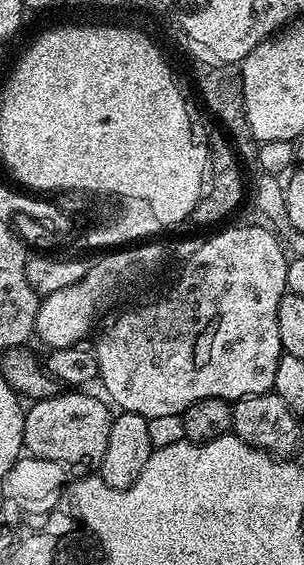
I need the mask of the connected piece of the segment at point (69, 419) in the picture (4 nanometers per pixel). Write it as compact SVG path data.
M61 390L46 400L32 401L25 413L24 451L36 460L66 460L69 464L77 464L80 460L100 462L103 450L107 450L107 434L113 416L109 412L110 405L100 395L88 396L87 393L85 390Z

